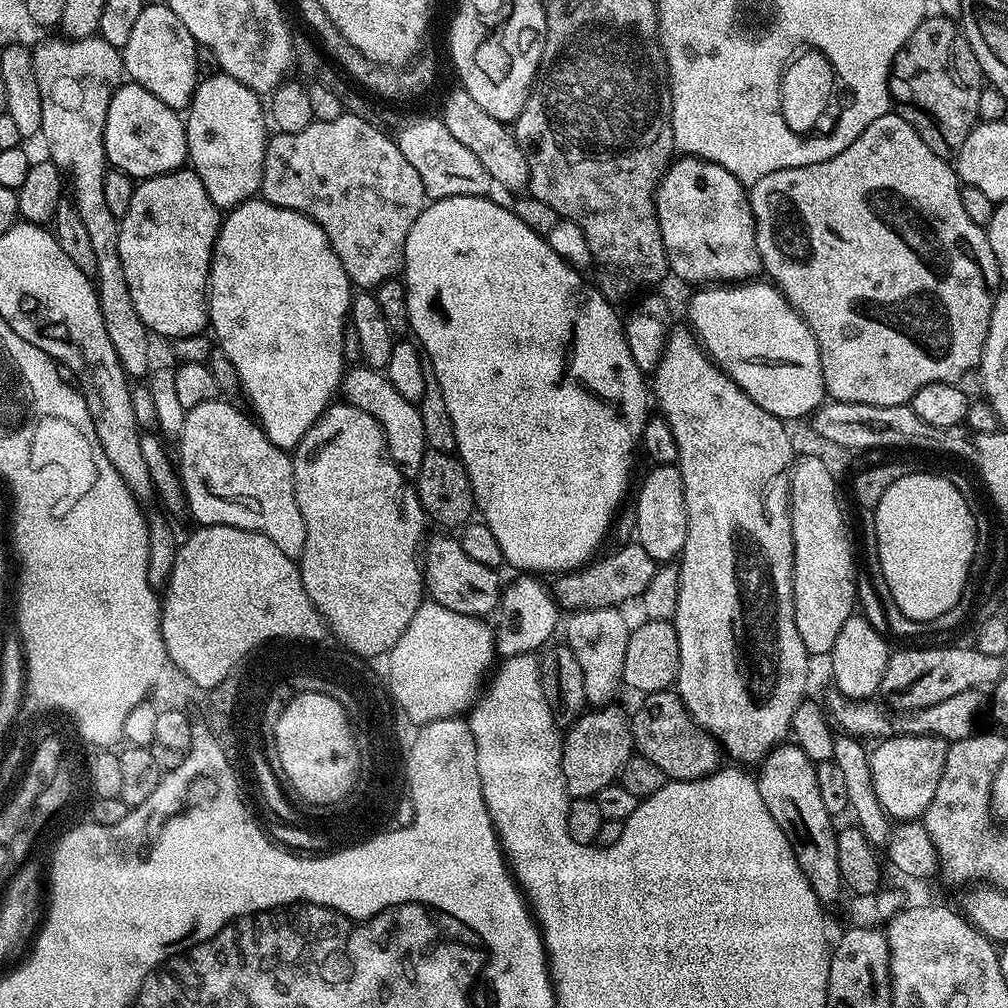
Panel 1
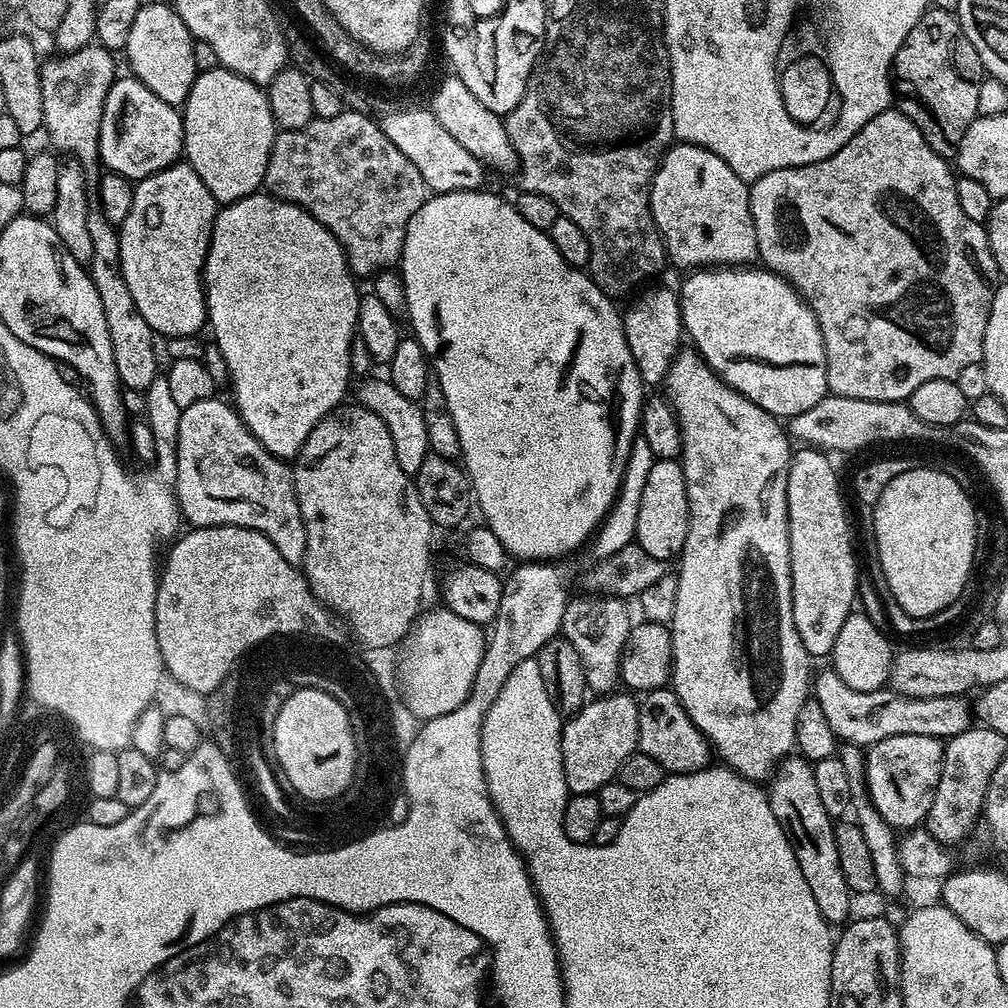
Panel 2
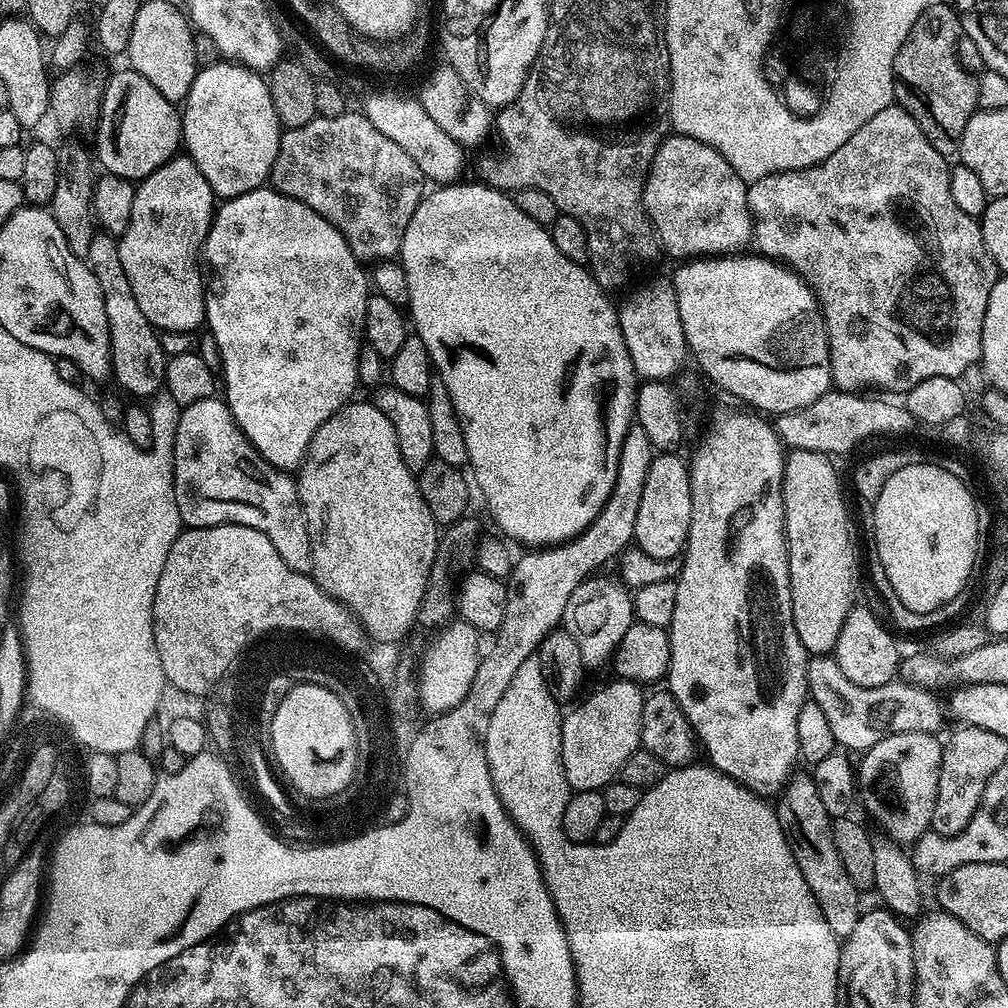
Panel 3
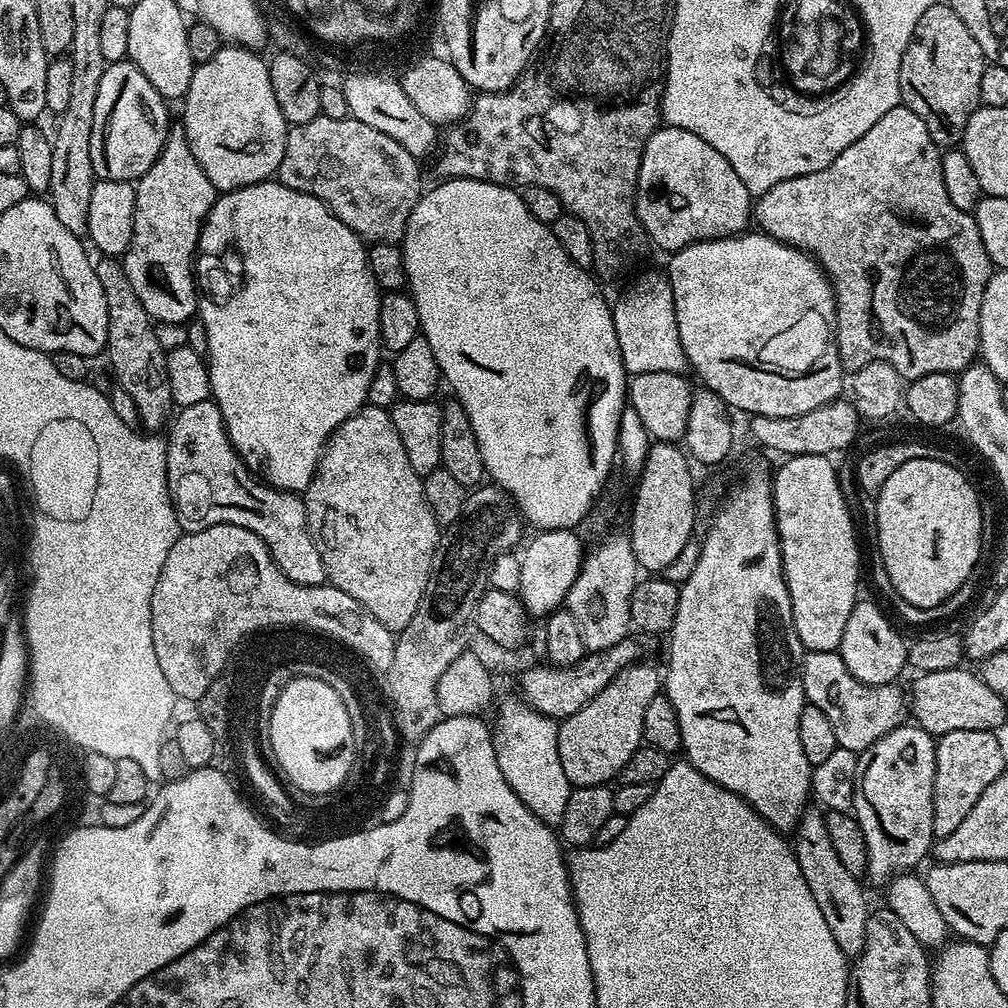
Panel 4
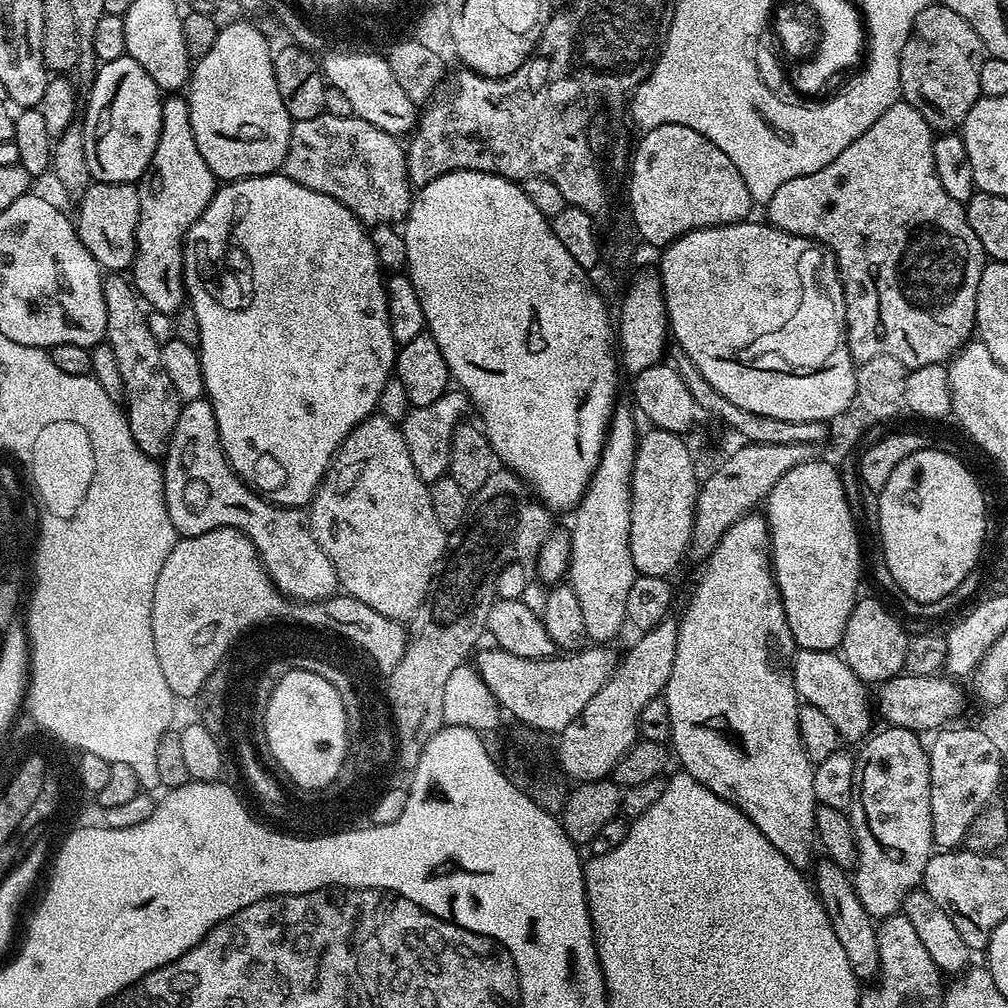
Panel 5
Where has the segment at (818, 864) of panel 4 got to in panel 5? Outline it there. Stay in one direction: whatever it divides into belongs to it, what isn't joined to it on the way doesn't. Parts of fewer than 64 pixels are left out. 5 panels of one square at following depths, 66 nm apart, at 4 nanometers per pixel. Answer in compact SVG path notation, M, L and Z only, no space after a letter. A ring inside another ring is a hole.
M827 858L821 859L821 864L815 865L814 891L820 898L820 904L826 910L830 926L834 930L842 950L846 950L846 958L850 958L850 966L854 970L857 980L871 981L880 971L880 955L878 954L878 924L872 915L862 906L856 893L853 877L845 869Z

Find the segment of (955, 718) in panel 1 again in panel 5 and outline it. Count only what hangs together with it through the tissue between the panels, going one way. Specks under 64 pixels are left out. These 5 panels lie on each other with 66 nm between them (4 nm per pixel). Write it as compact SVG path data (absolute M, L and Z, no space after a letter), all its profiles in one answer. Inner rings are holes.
M800 648L792 658L792 677L796 695L803 703L818 706L818 710L822 710L822 714L826 714L826 718L834 722L834 730L838 730L838 734L845 741L863 741L873 731L874 708L870 703L869 685L859 680L854 670L850 670L843 655L835 651L823 652Z

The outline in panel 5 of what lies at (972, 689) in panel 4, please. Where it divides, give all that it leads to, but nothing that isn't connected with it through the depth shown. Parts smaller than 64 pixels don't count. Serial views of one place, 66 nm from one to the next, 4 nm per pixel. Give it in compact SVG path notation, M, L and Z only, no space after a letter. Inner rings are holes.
M901 674L883 681L880 688L875 689L874 704L878 709L878 716L885 721L885 725L894 728L905 728L917 734L935 733L945 726L951 725L952 720L964 708L964 692L959 688L955 679L944 674L934 676L910 676Z

